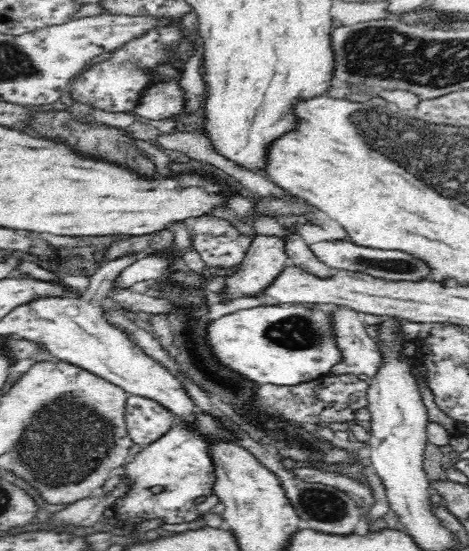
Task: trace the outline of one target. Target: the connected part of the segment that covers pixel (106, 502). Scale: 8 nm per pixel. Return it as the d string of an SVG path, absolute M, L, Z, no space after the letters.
M126 479L114 487L112 491L98 495L98 497L87 497L75 501L58 511L54 515L60 523L70 523L70 525L94 525L94 521L101 519L104 509L113 508L120 499L124 499L132 491L132 484L126 482Z

